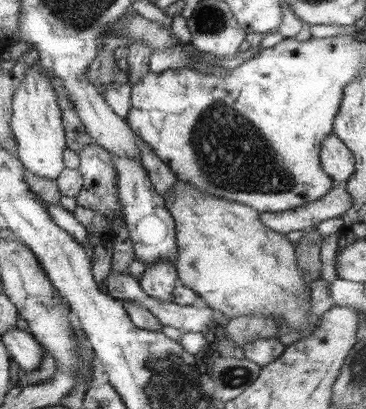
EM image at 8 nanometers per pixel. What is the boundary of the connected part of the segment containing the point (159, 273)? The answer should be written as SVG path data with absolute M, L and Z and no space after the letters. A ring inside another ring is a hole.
M159 258L157 262L146 266L139 283L147 296L161 302L173 301L173 288L179 283L175 264Z

